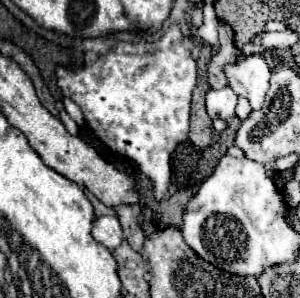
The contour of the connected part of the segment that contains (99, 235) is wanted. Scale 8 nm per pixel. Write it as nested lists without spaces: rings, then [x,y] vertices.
[[[100,216],[94,220],[94,228],[92,228],[92,236],[96,242],[104,244],[106,248],[114,250],[122,244],[124,234],[120,228],[120,222],[116,216]]]

